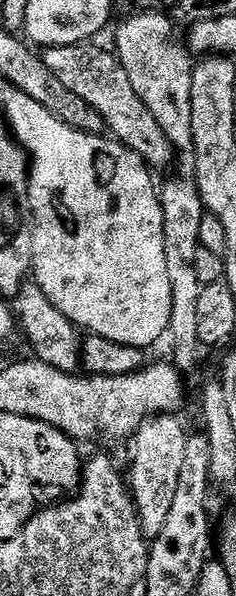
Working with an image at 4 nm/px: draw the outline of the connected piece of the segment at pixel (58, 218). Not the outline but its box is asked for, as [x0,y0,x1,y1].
[17,105,172,349]

